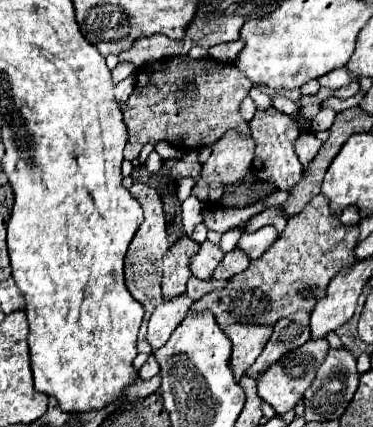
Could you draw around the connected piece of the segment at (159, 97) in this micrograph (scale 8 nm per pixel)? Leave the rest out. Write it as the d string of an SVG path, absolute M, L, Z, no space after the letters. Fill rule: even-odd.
M179 55L141 67L135 79L135 89L123 109L123 119L129 131L129 141L125 145L127 161L135 161L145 143L157 145L159 141L167 141L185 153L217 143L231 129L241 137L251 137L249 123L241 117L239 105L253 83L243 79L243 75L235 71L235 65L219 63L211 57L195 61L189 55ZM185 81L195 81L199 85L199 99L185 101L181 97L179 87Z

